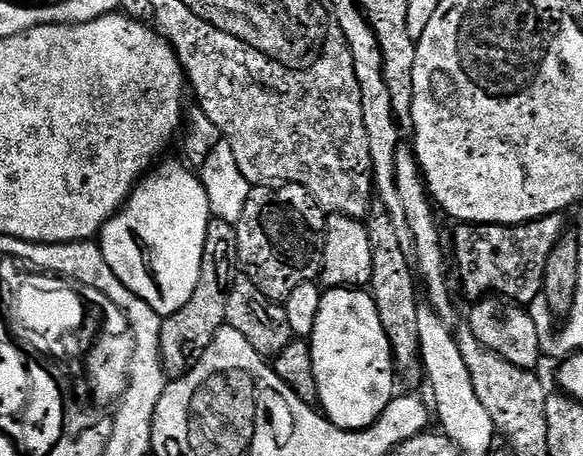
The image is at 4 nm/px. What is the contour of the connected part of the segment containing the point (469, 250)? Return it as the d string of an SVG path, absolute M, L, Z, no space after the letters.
M563 213L551 214L533 222L524 222L521 226L494 226L491 224L460 224L455 228L456 235L450 242L450 250L456 253L456 270L460 273L460 286L464 294L471 300L479 300L489 296L499 296L517 304L531 304L541 297L544 289L544 273L546 260L550 260L550 252L556 242L566 232Z

